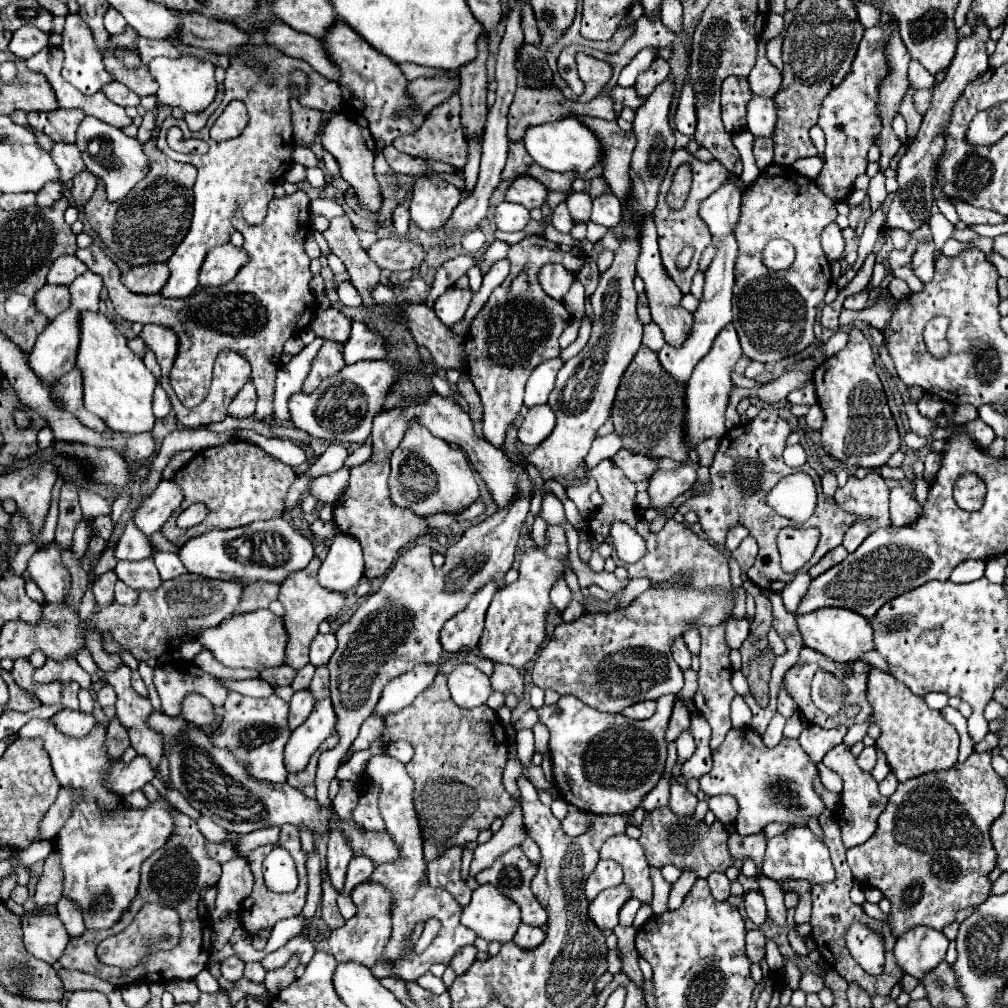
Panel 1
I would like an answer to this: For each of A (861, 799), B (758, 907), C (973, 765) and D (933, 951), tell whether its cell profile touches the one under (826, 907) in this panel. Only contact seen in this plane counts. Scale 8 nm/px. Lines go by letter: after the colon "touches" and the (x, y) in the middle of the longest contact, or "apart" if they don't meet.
A: touches (840, 831)
B: apart
C: touches (849, 866)
D: touches (894, 956)

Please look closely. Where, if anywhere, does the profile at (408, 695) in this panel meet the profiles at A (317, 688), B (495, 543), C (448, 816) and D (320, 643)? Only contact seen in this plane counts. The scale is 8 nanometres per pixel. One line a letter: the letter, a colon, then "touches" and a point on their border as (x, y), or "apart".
A: apart
B: touches (400, 676)
C: touches (416, 696)
D: apart

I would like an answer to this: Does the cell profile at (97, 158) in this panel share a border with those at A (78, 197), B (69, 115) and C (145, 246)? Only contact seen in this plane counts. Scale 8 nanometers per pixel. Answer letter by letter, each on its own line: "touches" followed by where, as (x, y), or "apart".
A: touches (92, 173)
B: touches (78, 128)
C: touches (134, 188)

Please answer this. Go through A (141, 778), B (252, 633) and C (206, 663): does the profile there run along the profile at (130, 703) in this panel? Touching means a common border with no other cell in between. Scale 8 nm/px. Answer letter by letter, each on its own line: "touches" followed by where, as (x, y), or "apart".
A: touches (147, 758)
B: apart
C: apart

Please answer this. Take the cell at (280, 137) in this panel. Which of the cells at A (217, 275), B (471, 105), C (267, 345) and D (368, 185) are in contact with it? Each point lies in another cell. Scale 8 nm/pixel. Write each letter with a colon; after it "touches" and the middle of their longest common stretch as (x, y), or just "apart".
A: touches (205, 257)
B: apart
C: touches (264, 218)
D: touches (336, 112)

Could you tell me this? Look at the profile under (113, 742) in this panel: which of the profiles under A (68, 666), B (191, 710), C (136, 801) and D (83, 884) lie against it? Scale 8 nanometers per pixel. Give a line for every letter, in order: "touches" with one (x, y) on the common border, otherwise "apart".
A: apart
B: apart
C: apart
D: touches (105, 746)

